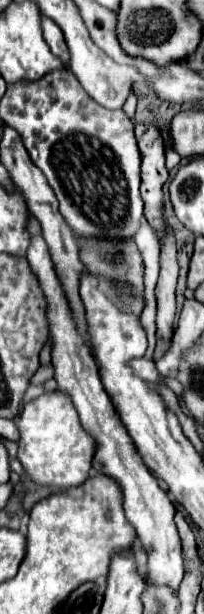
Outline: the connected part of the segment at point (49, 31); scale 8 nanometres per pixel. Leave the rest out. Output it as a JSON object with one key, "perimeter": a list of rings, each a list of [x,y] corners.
{"perimeter":[[[43,16],[41,18],[41,24],[43,24],[43,38],[47,42],[47,46],[51,48],[51,52],[55,56],[59,56],[65,64],[69,62],[69,50],[67,50],[67,44],[63,40],[63,32],[59,30],[59,26],[55,26],[55,22],[51,22],[51,18]]]}

